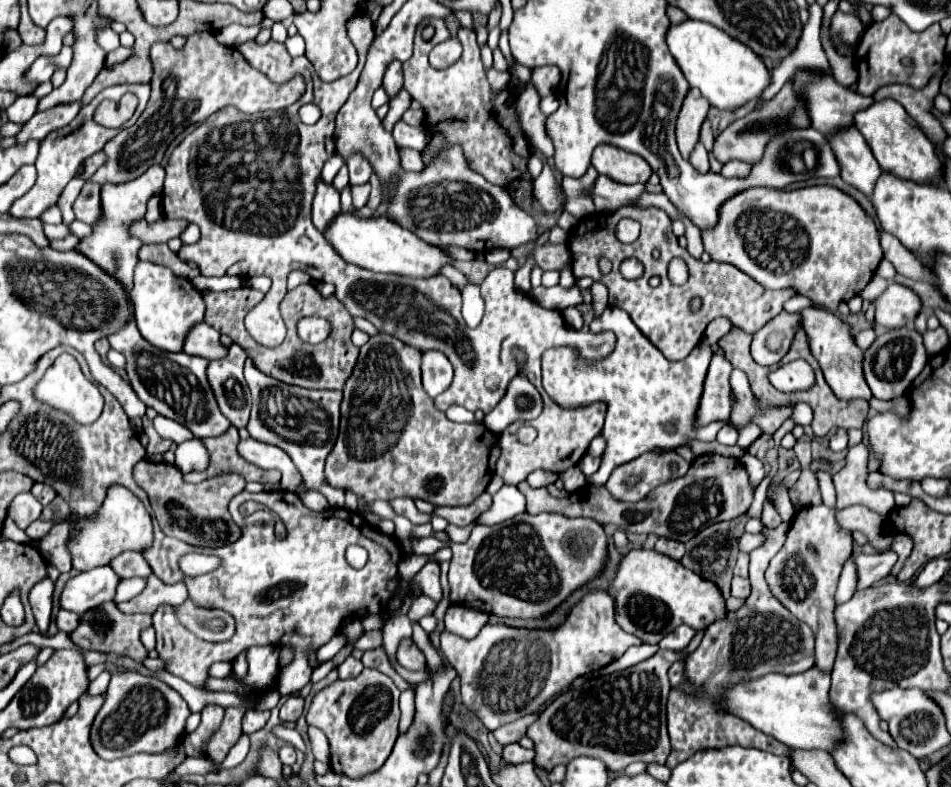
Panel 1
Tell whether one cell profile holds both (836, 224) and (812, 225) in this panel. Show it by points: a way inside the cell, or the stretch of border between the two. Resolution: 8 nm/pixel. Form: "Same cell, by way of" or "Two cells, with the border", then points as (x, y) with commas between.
Same cell, by way of (824, 223)

